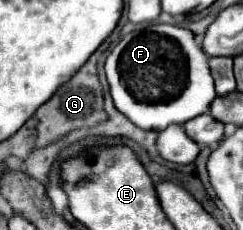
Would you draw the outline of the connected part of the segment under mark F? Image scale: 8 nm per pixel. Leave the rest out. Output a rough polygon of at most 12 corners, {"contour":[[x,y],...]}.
{"contour":[[178,25],[128,33],[104,69],[116,109],[162,131],[208,113],[208,55]]}

